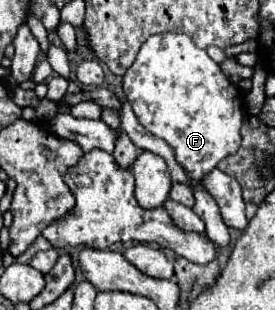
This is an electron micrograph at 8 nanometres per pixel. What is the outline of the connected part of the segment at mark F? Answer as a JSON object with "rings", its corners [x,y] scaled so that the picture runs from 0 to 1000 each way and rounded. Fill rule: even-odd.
{"rings":[[[593,103],[549,116],[513,161],[498,168],[491,200],[469,213],[469,226],[447,245],[447,297],[498,374],[498,387],[571,445],[593,445],[629,484],[644,523],[673,542],[702,587],[702,619],[709,619],[709,690],[745,716],[745,755],[804,800],[825,800],[840,787],[840,761],[825,729],[804,710],[804,690],[789,677],[789,658],[760,632],[760,619],[724,600],[731,574],[760,561],[818,503],[840,503],[869,484],[876,471],[876,432],[869,413],[884,400],[884,310],[876,297],[825,258],[811,239],[804,213],[775,200],[738,155],[716,155],[702,129],[665,110],[665,103]]]}

